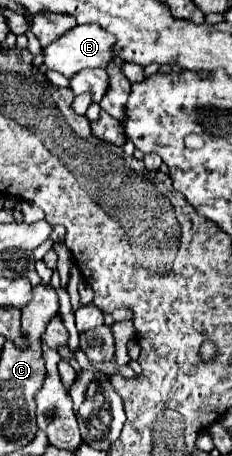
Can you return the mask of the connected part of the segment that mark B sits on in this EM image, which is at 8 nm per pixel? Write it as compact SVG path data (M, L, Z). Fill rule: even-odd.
M98 24L74 26L44 50L44 66L72 78L84 68L104 68L112 60L112 34Z

